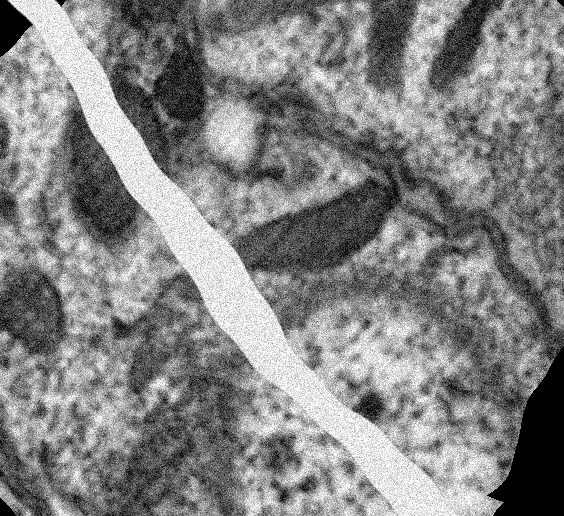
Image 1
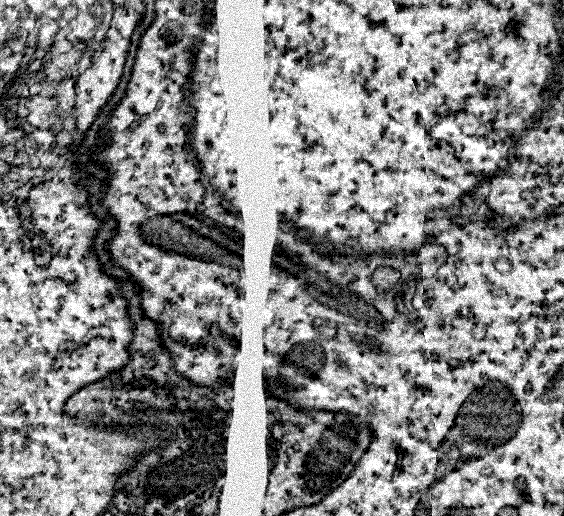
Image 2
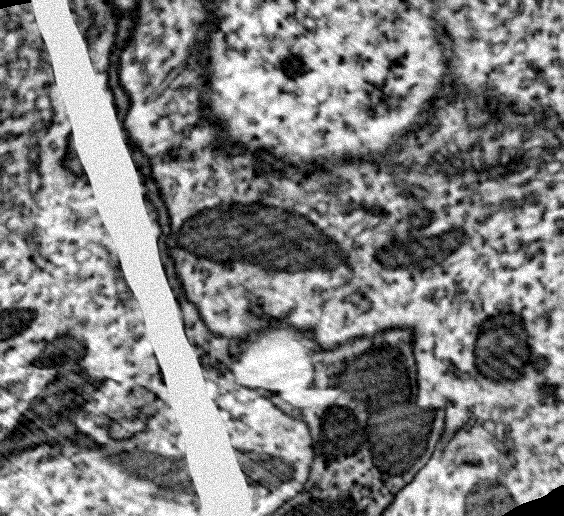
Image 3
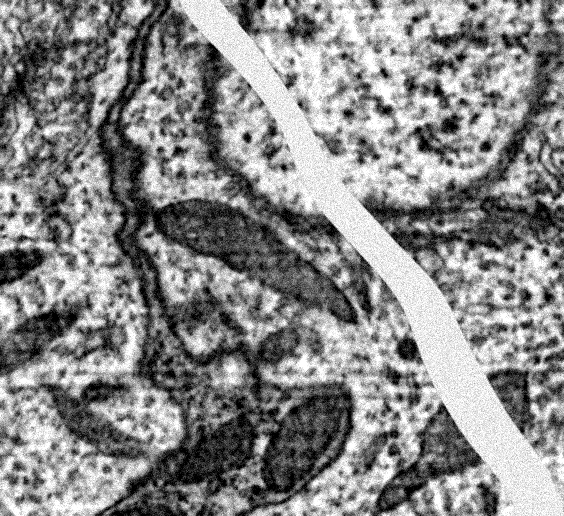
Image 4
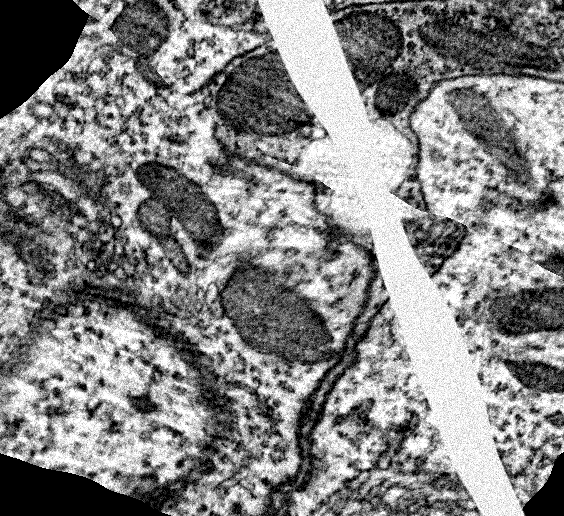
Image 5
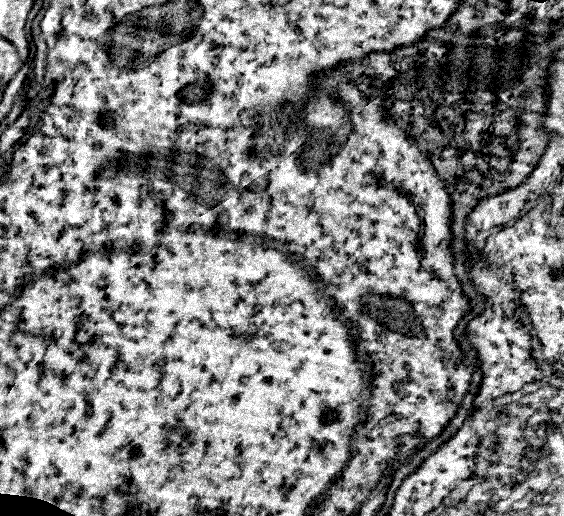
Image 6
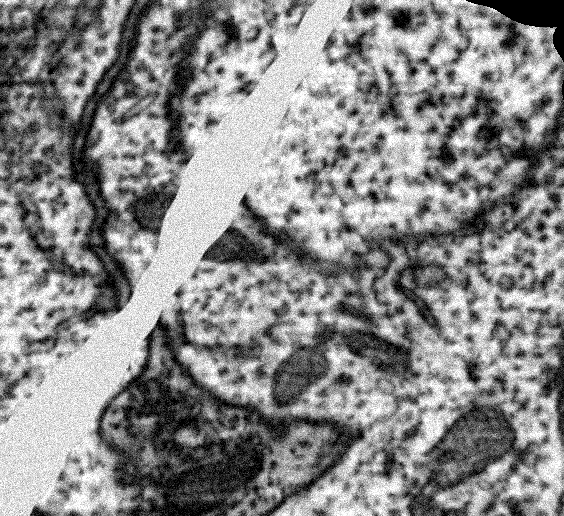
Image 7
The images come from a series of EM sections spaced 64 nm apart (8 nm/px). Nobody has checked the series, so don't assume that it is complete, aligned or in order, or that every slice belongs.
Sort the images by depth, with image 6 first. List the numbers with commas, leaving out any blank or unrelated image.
6, 7, 2, 4, 1, 3, 5

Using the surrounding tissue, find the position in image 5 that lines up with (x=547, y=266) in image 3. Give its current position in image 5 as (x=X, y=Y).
(x=95, y=81)

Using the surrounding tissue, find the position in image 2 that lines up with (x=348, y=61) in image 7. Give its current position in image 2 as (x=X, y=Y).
(x=356, y=82)

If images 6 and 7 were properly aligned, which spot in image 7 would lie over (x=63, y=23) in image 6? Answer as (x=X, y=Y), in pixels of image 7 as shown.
(x=548, y=450)

